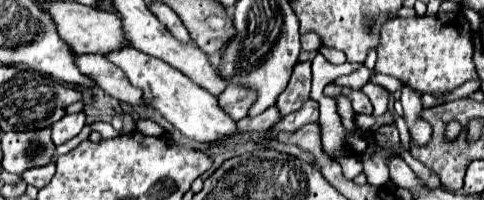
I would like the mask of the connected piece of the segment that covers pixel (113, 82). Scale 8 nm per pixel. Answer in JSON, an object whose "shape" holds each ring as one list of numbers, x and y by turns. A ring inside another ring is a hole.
{"shape":[[91,53,75,55,75,65,79,67,79,71,83,75,93,79,95,85,101,87,107,95,111,95,119,101,131,103,131,105,143,105,141,91,133,89,133,85,129,85,129,81,121,73,121,69,117,69,113,63,105,61,103,55,91,55]]}

